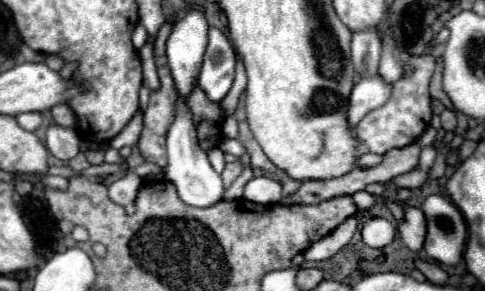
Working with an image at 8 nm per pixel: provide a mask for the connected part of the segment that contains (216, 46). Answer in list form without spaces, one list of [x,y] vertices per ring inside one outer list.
[[[215,27],[209,29],[209,47],[205,51],[203,69],[198,85],[205,91],[207,99],[219,103],[233,85],[235,77],[235,51],[231,41]]]

